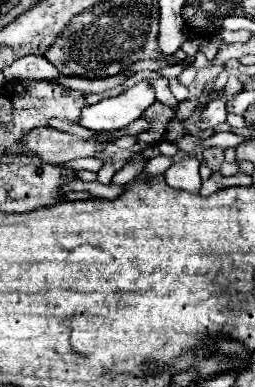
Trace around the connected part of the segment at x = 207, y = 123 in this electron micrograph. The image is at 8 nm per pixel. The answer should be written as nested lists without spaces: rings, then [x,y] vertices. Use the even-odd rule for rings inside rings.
[[[213,100],[201,110],[201,120],[197,122],[197,130],[205,132],[215,128],[217,124],[225,122],[227,112],[225,112],[225,100]]]

